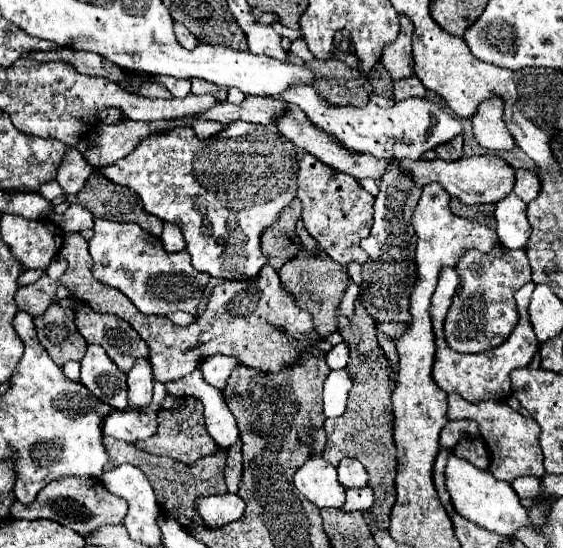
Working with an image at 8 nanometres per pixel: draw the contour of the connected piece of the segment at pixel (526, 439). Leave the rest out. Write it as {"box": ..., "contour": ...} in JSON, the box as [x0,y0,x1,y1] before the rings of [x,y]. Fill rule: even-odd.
{"box":[448,395,544,481],"contour":[[[448,395],[448,417],[450,419],[472,419],[480,425],[482,439],[490,449],[490,473],[500,481],[514,481],[518,475],[544,475],[542,465],[542,449],[538,445],[540,425],[532,417],[524,417],[504,401],[482,401],[482,403],[468,403],[460,395]]]}

